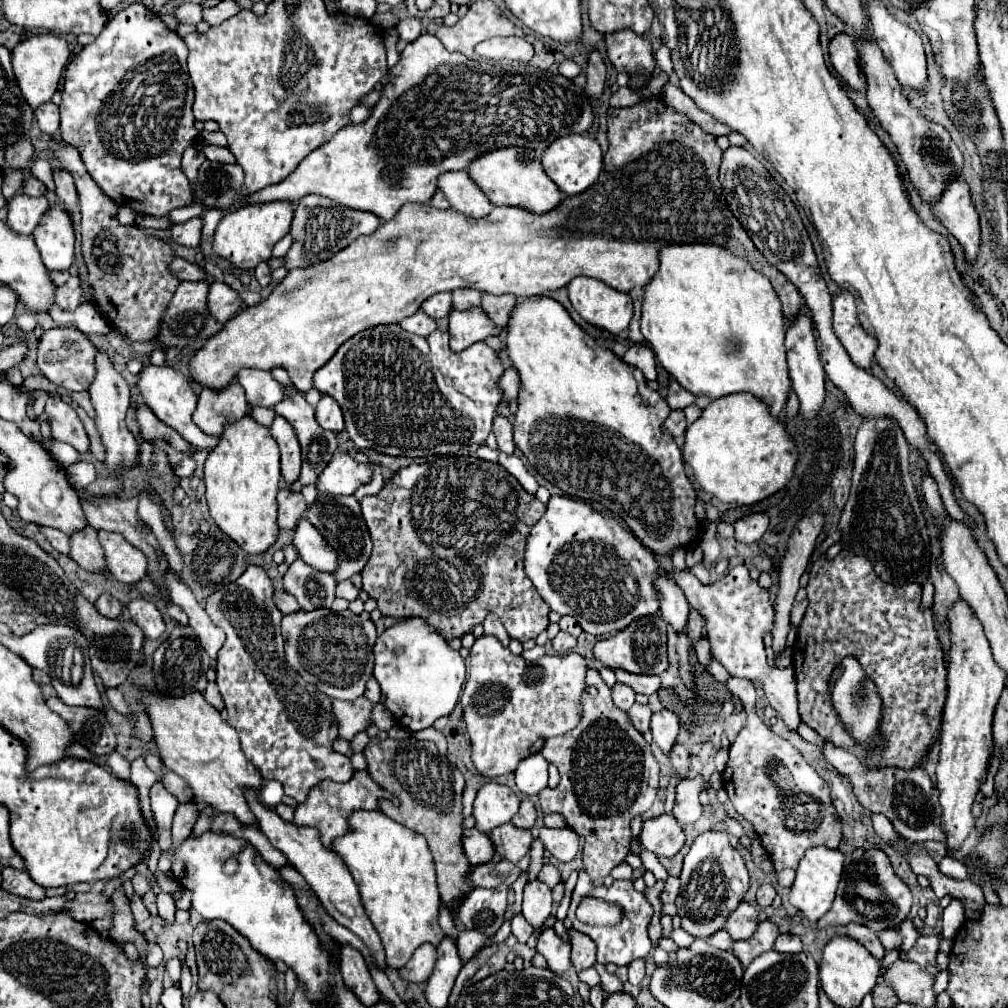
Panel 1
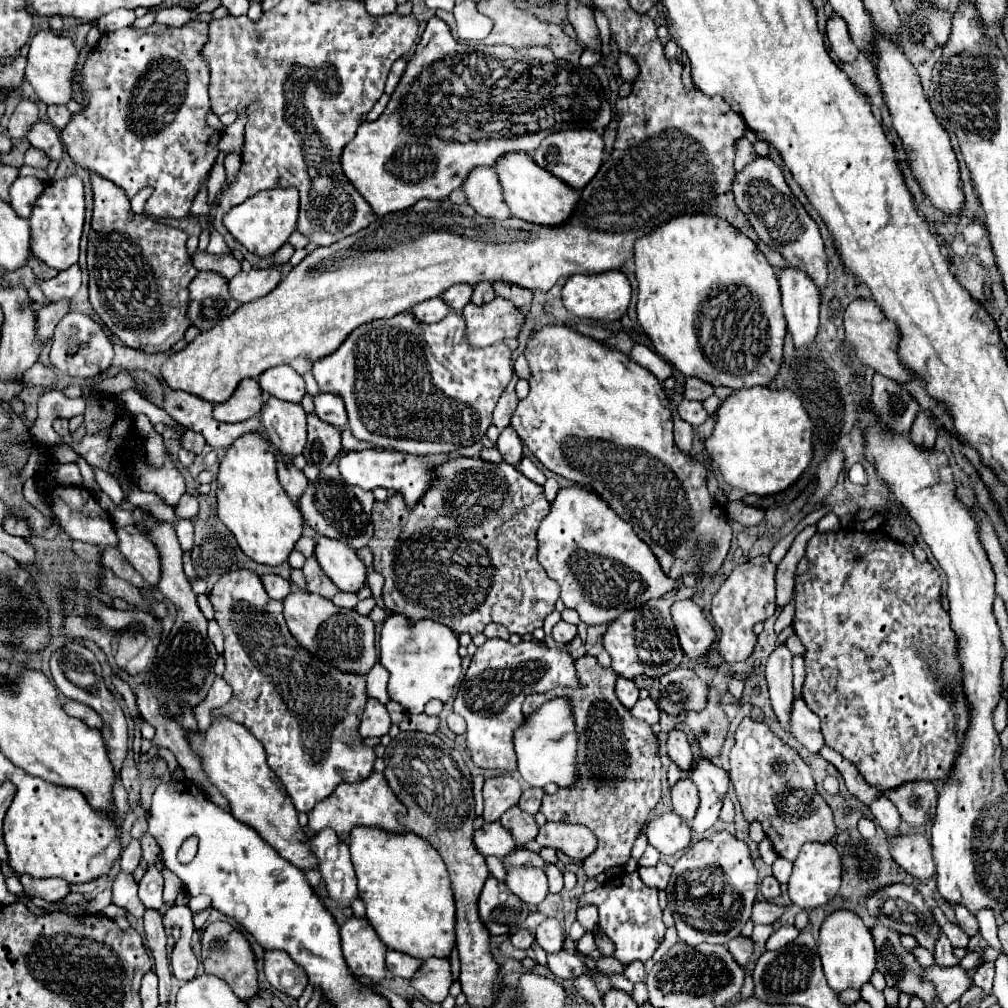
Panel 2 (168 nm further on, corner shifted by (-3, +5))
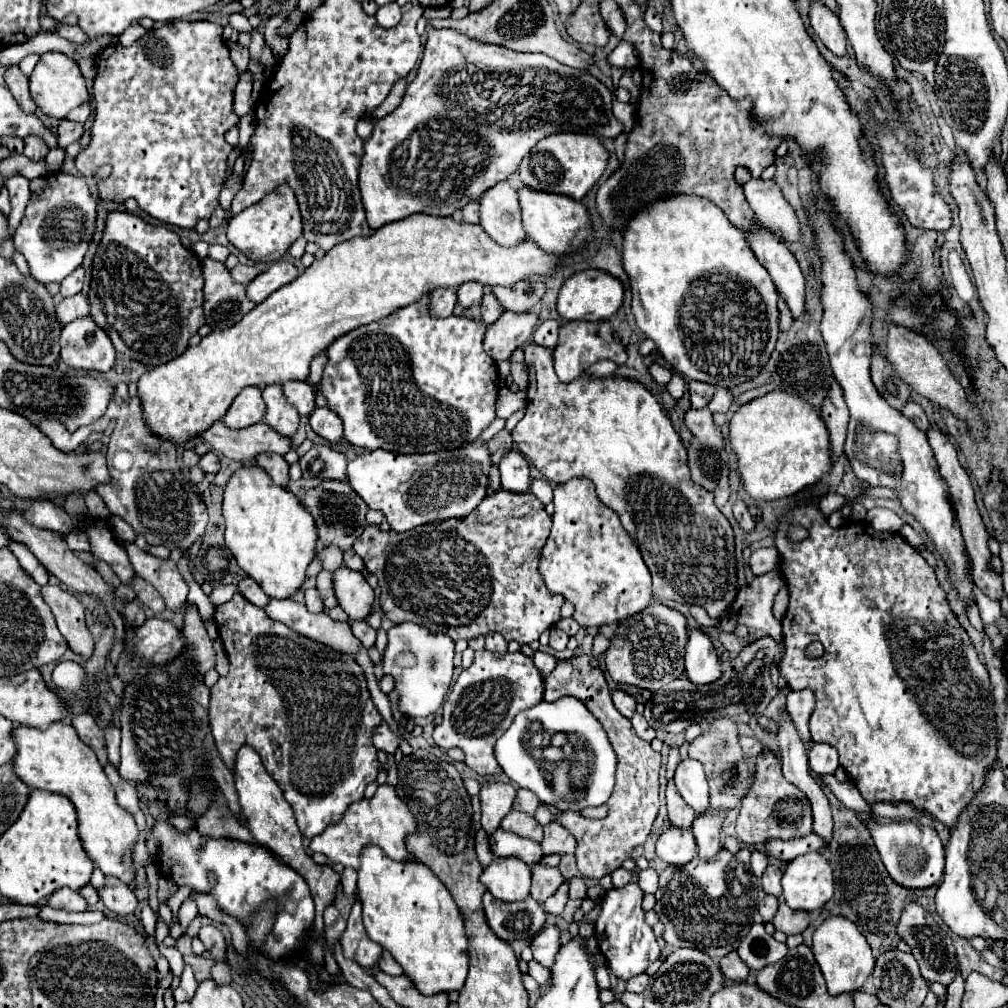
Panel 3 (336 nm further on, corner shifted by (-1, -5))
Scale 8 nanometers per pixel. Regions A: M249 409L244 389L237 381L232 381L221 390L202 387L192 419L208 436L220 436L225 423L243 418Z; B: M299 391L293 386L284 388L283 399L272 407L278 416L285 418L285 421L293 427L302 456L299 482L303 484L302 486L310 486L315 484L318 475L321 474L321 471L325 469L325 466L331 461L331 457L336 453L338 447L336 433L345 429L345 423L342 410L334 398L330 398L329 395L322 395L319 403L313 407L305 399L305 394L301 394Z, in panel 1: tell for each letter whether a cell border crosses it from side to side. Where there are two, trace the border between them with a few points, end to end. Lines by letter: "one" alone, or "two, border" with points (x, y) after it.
A: one
B: two, border (315, 407), (314, 416), (316, 421), (325, 429), (335, 433)

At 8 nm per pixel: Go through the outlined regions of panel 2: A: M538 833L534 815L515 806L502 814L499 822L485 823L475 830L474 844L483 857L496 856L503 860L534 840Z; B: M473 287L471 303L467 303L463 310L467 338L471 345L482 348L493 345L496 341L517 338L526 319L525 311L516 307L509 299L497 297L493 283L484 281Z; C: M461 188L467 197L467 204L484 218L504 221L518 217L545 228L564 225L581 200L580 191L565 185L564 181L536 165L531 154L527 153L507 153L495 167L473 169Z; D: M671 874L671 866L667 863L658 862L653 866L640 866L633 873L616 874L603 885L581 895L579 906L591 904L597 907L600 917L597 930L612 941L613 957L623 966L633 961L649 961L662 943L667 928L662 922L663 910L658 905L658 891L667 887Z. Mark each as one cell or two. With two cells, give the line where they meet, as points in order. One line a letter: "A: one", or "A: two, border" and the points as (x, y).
A: two, border (499, 821), (511, 835), (521, 847)
B: two, border (496, 297), (484, 304), (471, 302)
C: two, border (493, 167), (501, 184), (504, 202), (513, 216)
D: two, border (637, 871), (639, 878), (644, 883), (659, 889)

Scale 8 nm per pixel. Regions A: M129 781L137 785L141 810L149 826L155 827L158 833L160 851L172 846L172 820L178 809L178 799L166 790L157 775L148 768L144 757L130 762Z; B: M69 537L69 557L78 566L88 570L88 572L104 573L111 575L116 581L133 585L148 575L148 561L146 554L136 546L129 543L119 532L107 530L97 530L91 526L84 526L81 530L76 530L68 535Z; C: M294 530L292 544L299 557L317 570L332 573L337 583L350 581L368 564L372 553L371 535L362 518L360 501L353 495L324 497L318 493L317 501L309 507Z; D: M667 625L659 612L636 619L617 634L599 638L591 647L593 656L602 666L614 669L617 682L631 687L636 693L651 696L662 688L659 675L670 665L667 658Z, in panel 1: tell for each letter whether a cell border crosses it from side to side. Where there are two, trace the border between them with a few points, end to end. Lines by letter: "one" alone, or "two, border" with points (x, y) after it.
A: two, border (158, 781), (149, 789), (147, 795), (153, 825)
B: two, border (96, 531), (97, 541), (102, 549), (108, 573)
C: two, border (305, 515), (336, 556), (336, 565), (332, 573)
D: two, border (614, 669), (619, 668), (633, 673), (658, 675)

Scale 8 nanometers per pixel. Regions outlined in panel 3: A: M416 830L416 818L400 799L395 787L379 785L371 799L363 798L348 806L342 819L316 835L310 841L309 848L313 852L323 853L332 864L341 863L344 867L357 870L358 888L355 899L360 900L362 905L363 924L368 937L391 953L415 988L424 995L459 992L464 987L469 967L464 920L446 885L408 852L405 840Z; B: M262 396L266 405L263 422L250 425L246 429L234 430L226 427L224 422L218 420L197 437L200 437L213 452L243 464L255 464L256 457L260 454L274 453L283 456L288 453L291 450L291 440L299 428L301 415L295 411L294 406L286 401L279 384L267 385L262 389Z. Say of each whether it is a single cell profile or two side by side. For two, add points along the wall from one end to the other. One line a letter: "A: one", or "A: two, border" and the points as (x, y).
A: two, border (413, 859), (395, 860), (387, 856), (376, 845), (369, 844), (360, 850), (357, 869)
B: two, border (262, 422), (265, 422), (281, 436), (291, 439)

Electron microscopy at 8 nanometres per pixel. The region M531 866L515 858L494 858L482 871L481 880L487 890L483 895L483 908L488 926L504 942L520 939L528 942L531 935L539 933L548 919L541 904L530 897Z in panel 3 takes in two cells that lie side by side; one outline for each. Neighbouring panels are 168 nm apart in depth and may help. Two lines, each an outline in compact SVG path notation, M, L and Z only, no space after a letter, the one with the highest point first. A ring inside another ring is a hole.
M494 858L482 871L481 880L495 899L523 901L530 897L531 866L515 858Z
M486 890L483 895L483 908L491 931L504 942L514 941L514 939L528 942L531 935L535 936L539 930L543 929L548 919L548 914L544 911L543 906L532 897L523 901L504 902L495 899L494 895Z

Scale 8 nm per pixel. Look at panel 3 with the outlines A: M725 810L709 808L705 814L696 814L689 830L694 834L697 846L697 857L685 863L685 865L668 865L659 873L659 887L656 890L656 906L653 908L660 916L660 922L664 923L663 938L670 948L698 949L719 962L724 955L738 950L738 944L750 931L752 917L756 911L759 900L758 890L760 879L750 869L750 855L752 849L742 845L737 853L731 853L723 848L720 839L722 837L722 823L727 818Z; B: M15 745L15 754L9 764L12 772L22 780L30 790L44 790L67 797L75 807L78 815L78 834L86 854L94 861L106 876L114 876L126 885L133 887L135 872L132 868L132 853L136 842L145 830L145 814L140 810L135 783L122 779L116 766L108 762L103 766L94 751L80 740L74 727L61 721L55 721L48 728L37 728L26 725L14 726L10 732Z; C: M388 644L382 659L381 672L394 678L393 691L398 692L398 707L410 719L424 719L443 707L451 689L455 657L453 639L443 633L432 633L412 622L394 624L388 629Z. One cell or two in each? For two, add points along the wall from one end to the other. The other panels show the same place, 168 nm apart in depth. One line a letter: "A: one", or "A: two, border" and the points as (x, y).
A: two, border (723, 848), (711, 857), (702, 858), (697, 856)
B: two, border (103, 766), (103, 773), (114, 789), (115, 800), (133, 817), (140, 834)
C: one

